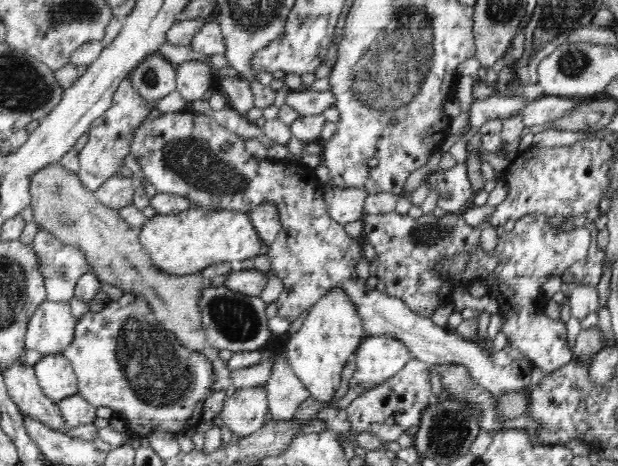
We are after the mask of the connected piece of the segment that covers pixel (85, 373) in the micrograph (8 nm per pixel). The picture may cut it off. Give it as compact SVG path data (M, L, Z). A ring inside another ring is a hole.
M125 292L119 299L110 300L98 312L87 312L76 320L76 329L71 345L64 351L77 374L77 387L83 399L97 407L109 407L117 417L127 421L127 429L138 437L146 437L151 431L177 433L197 427L201 422L203 403L213 389L211 361L201 352L187 349L157 322L151 306L143 296Z

